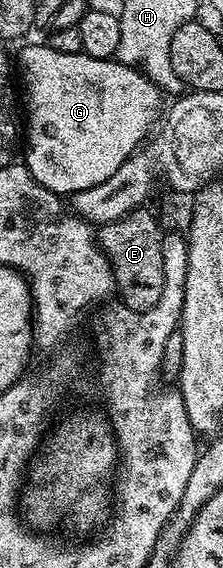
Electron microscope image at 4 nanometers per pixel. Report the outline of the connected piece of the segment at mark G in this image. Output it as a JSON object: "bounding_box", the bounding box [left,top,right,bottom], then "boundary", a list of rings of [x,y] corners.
{"bounding_box":[16,43,164,195],"boundary":[[[49,43],[26,45],[23,47],[18,61],[16,57],[16,73],[17,76],[18,73],[22,76],[22,89],[20,85],[21,96],[22,93],[26,96],[26,109],[24,105],[24,141],[26,137],[26,158],[24,158],[24,164],[26,170],[36,179],[36,183],[48,187],[52,192],[59,195],[73,195],[84,191],[88,187],[96,187],[96,183],[104,183],[108,179],[108,175],[113,175],[136,152],[139,146],[151,136],[152,130],[155,128],[156,122],[164,109],[164,104],[162,105],[164,94],[159,89],[158,84],[155,81],[149,81],[146,75],[139,72],[138,69],[133,69],[130,65],[121,65],[116,59],[101,61],[100,59],[92,59],[83,52],[64,55],[60,51],[53,49]]]}

